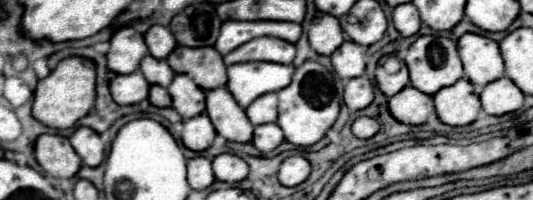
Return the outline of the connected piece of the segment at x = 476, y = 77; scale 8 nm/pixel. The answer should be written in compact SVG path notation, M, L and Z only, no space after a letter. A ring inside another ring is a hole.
M462 35L458 39L458 53L464 65L464 75L478 87L484 87L504 75L498 43L484 35Z

